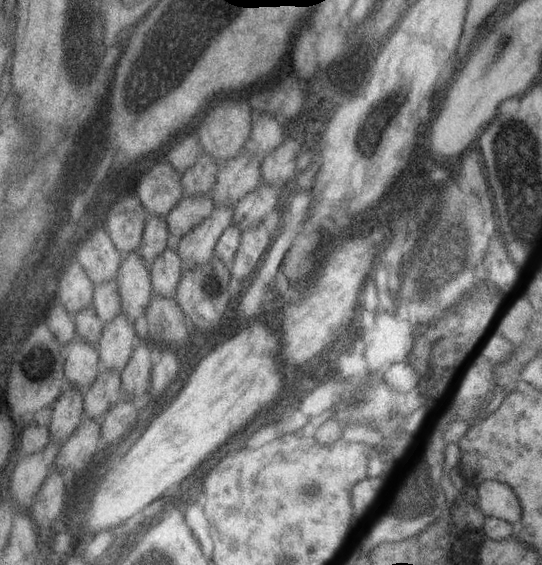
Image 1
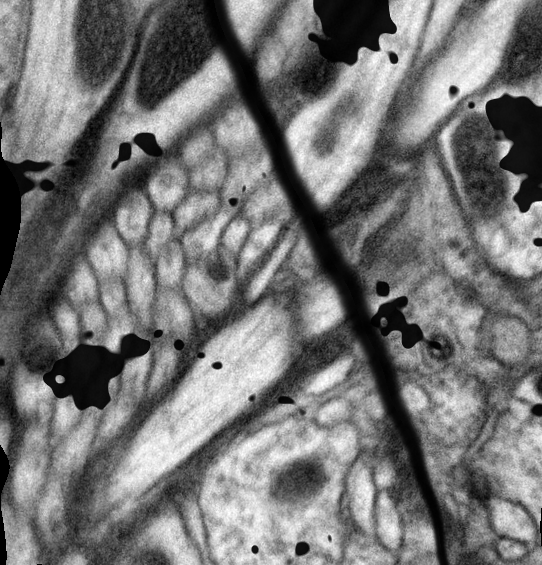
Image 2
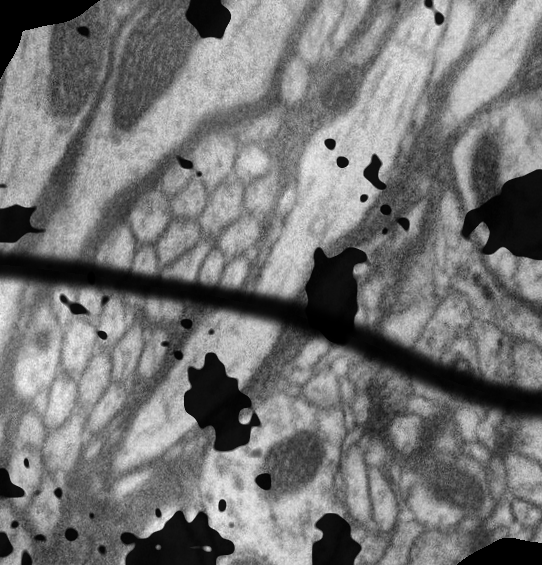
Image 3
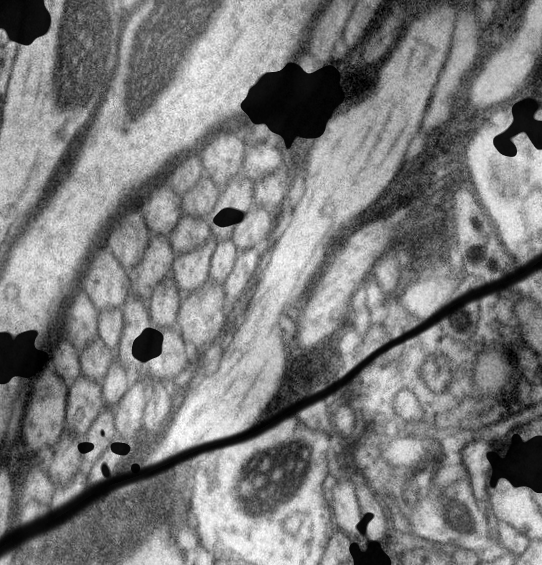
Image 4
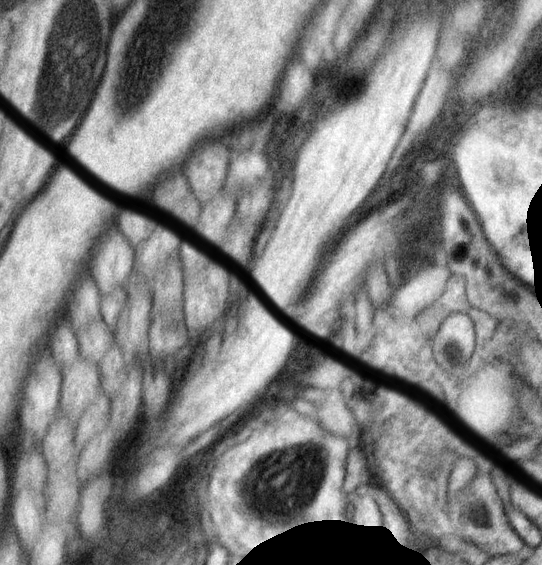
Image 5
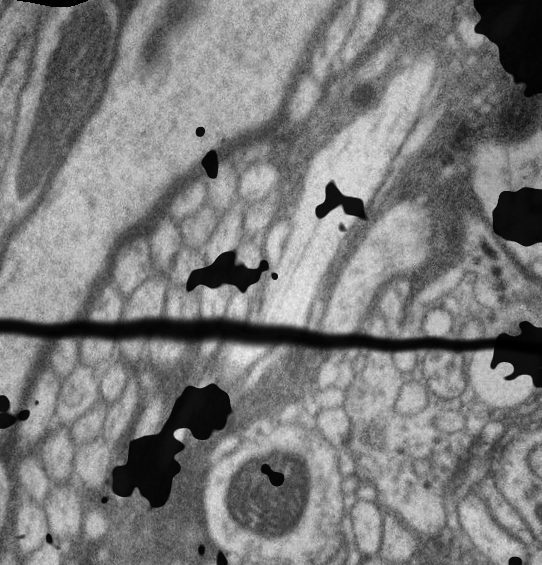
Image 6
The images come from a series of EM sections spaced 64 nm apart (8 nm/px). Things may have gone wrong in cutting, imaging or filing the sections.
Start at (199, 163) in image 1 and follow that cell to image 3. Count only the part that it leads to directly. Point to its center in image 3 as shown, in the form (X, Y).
(191, 204)

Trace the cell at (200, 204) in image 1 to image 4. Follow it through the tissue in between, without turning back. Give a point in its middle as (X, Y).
(190, 234)

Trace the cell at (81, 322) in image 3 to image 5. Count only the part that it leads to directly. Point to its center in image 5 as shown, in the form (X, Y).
(81, 386)

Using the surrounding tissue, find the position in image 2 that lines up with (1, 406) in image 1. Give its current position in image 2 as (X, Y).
(2, 397)

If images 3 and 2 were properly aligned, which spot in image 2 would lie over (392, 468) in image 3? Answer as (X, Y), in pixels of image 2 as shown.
(401, 491)

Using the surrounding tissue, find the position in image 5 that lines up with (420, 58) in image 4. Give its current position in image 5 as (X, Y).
(407, 55)

